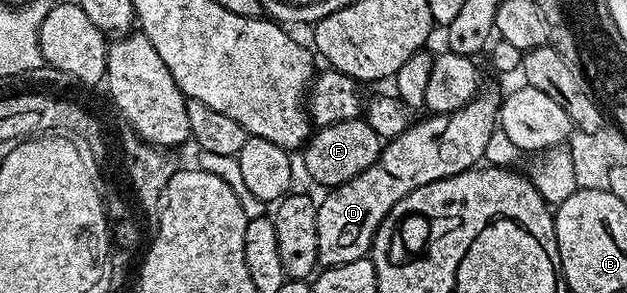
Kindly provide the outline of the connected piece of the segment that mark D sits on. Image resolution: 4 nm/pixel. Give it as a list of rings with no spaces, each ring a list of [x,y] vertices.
[[[485,92],[476,95],[474,100],[455,112],[431,114],[426,117],[428,120],[416,119],[406,131],[386,141],[380,147],[379,156],[373,162],[373,166],[361,170],[361,174],[349,178],[349,182],[338,184],[337,187],[330,189],[326,193],[327,197],[318,201],[317,250],[319,264],[323,268],[332,268],[345,262],[364,259],[371,251],[375,231],[381,226],[391,207],[401,202],[401,198],[405,198],[421,186],[429,186],[429,182],[437,182],[441,178],[461,174],[466,168],[474,168],[483,160],[485,145],[489,143],[489,137],[497,131],[501,103],[498,95],[495,97],[493,93]]]

